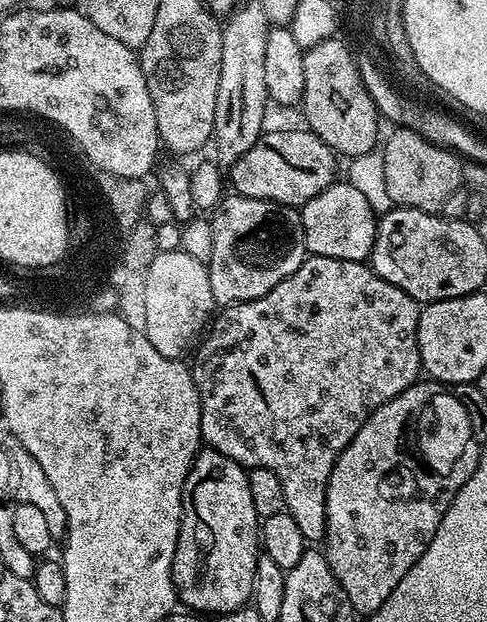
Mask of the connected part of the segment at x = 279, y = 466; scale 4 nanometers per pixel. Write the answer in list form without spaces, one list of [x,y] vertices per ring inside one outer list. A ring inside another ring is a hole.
[[[309,255],[303,261],[303,265],[299,265],[299,269],[291,273],[291,277],[279,281],[279,285],[275,285],[271,293],[246,303],[226,306],[222,311],[225,312],[212,320],[207,334],[196,348],[197,356],[194,357],[193,363],[191,362],[193,380],[201,398],[201,437],[204,446],[223,453],[223,457],[231,457],[231,461],[240,463],[246,469],[251,467],[271,469],[271,473],[279,477],[279,485],[283,485],[285,510],[291,517],[295,517],[295,525],[299,525],[299,533],[303,533],[306,544],[320,544],[324,540],[327,529],[327,485],[339,453],[343,453],[343,449],[351,445],[355,433],[359,433],[359,429],[376,407],[391,401],[391,397],[403,393],[403,389],[418,382],[422,374],[417,344],[417,326],[421,307],[410,295],[403,293],[403,289],[391,285],[391,281],[383,281],[383,277],[374,273],[368,262],[343,261],[339,257]]]

